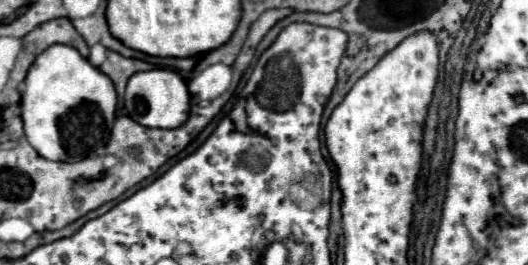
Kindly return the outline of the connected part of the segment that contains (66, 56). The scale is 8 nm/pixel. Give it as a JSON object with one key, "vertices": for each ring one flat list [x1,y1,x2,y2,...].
{"vertices":[[51,45,45,49,31,65,25,77,25,91,21,93,21,119,25,137,31,147,49,161,83,161,91,155,97,155,109,141,113,123,115,123,117,95,111,79,93,67,85,57,79,55,75,47,69,45]]}

